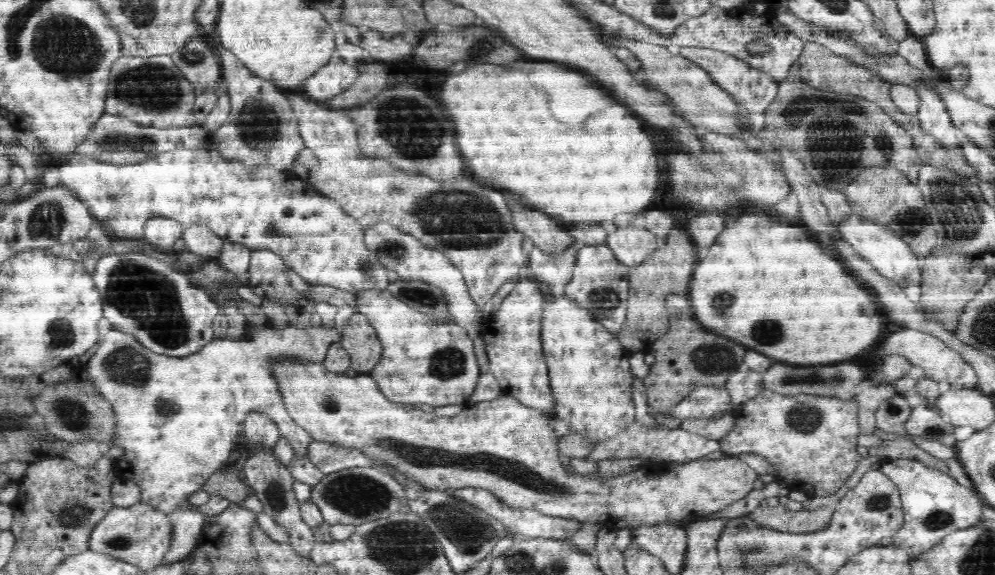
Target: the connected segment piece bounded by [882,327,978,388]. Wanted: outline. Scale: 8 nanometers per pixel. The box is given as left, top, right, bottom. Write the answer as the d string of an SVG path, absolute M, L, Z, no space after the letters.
M904 328L896 334L890 336L886 348L883 348L884 354L902 354L909 358L913 365L921 367L925 374L936 379L938 382L950 382L949 385L974 388L978 384L978 373L976 368L967 360L958 349L952 348L939 336L928 334L926 331L916 330L916 328Z

